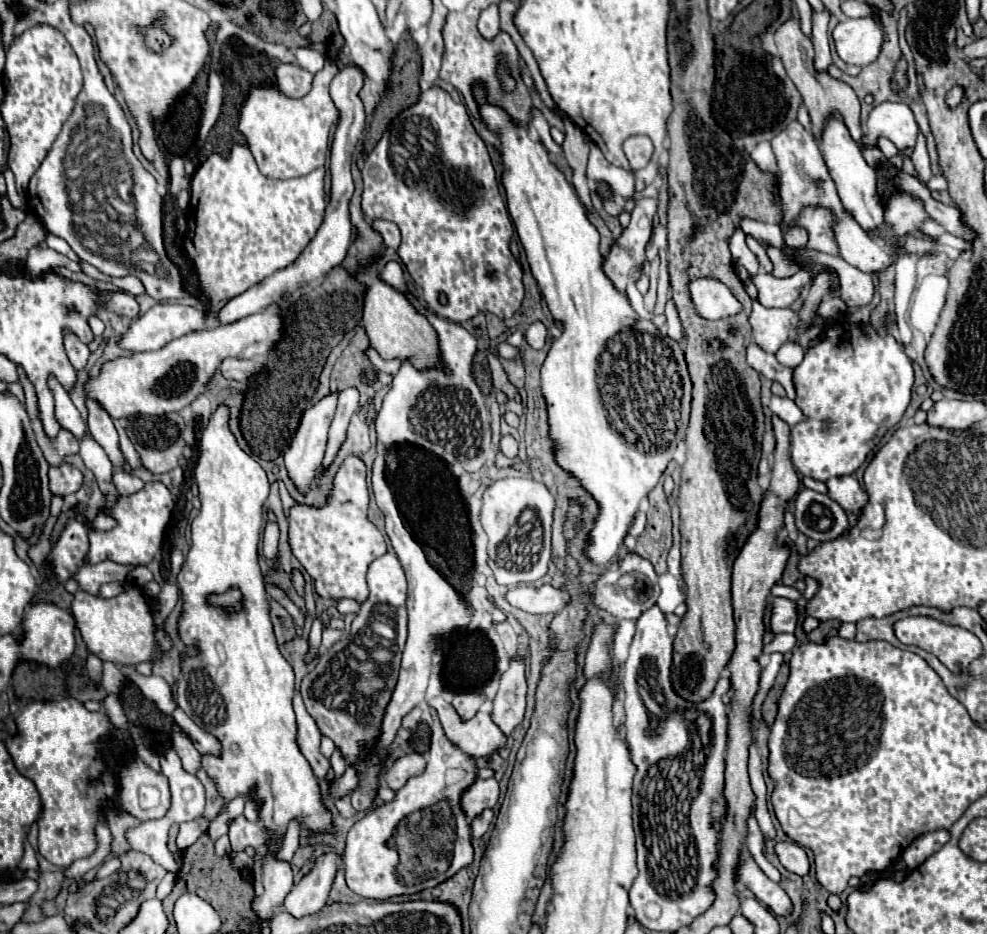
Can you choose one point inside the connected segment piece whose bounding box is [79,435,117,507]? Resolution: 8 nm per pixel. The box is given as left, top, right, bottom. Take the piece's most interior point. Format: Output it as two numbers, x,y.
94,457

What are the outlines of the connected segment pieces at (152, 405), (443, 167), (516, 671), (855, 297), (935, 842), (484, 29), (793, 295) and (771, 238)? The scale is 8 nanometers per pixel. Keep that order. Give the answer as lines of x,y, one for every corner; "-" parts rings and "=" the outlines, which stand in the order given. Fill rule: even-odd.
275,303
261,315
249,315
231,325
221,325
215,331
195,331
173,339
157,351
133,353
131,357
107,361
97,377
89,377
83,383
83,399
97,401
111,419
179,411
197,399
201,383
207,383
209,377
213,377
225,357
267,357
271,343
279,339
279,309
281,303
=
437,85
429,87
427,91
421,91
417,103
413,103
411,107
407,107
405,111
401,111
391,121
391,125
383,133
381,141
367,155
365,167
363,167
361,173
363,173
363,183
365,183
365,189
363,189
363,213
365,213
365,217
367,219
393,221
399,227
399,231
401,231
401,245
399,245
399,251
397,253
399,253
405,269
413,277
413,281
423,289
423,299
425,299
425,303
429,305
429,309
433,313
437,313
439,317
445,317
449,321
463,323
463,321
467,321
467,319
471,319
471,317
475,317
479,313
487,313
487,311
489,313
495,313
497,317
509,319
521,307
521,301
523,301
523,271
521,271
519,263
513,259
513,255
509,251
509,241
511,241
515,229
513,229
513,223
511,223
507,205
505,205
505,201
503,201
503,197
499,193
497,173
495,173
495,169
491,165
487,147
481,141
481,137
475,133
475,129
473,129
473,125
469,121
469,115
467,115
467,109
465,109
463,103
455,103
451,99
451,95
447,91
443,91
441,87
437,87
-
441,293
447,297
447,303
441,303
439,301
=
521,659
511,661
507,673
501,675
501,687
493,701
493,721
503,731
505,737
513,733
513,729
523,721
525,715
525,665
=
801,251
799,255
837,269
841,277
841,299
847,303
847,307
865,307
873,301
875,285
871,275
851,267
840,255
832,256
818,251
=
945,829
921,835
919,839
915,839
915,843
911,843
911,847
907,847
907,851
903,851
901,859
905,861
905,865
909,869
915,869
927,857
931,857
935,851
939,851
947,843
947,839
949,839
949,833
=
489,5
481,13
479,31
481,31
483,39
487,39
487,41
493,41
499,35
499,7
497,5
=
799,269
797,275
789,277
789,279
777,279
773,275
755,275
753,283
759,291
757,301
763,307
791,307
801,291
811,283
811,275
807,275
807,271
=
744,218
740,223
741,229
746,235
751,235
757,239
763,247
773,245
781,250
784,246
784,239
780,225
766,224
760,221

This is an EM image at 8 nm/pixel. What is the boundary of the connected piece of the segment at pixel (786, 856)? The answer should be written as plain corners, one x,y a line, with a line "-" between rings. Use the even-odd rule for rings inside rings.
783,841
783,843
777,843
777,845
775,845
775,853
777,853
781,865
783,865
789,873
807,875
807,871
809,871
809,859
807,859
803,847
799,847
799,845
793,843
793,841

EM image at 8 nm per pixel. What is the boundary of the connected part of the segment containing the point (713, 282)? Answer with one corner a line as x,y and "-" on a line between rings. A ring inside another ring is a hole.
695,279
691,283
691,299
705,319
723,319
741,311
739,301
717,279

